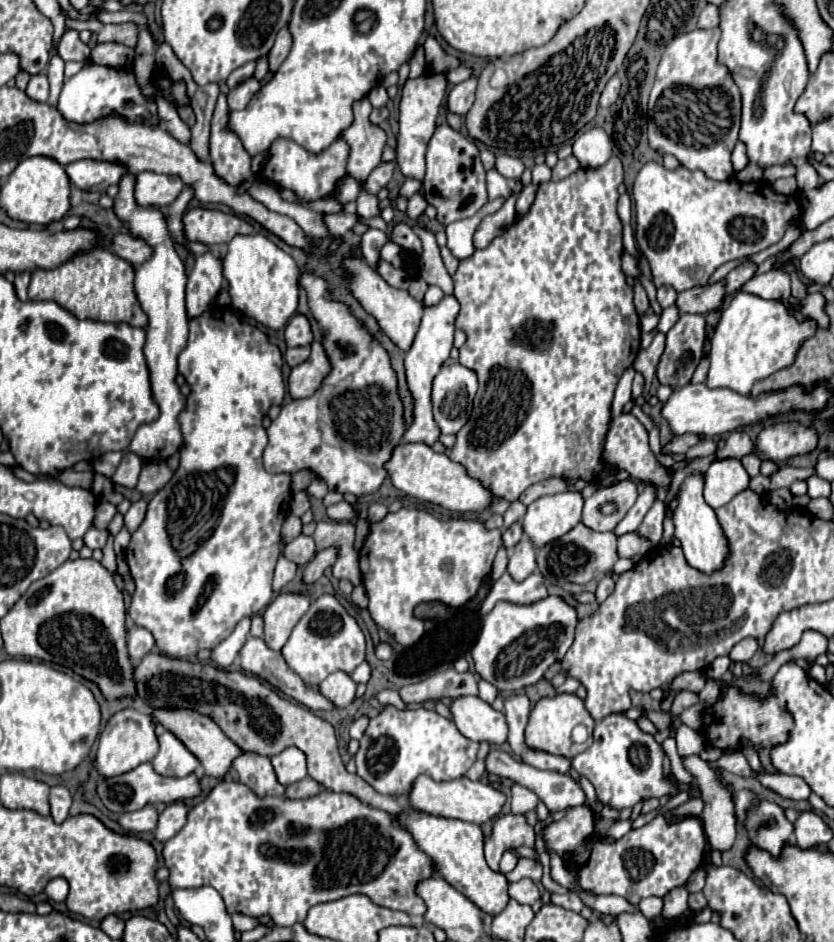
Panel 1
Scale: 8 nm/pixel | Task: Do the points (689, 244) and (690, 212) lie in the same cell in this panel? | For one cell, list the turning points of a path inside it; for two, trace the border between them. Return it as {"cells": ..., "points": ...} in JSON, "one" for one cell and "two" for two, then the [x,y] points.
{"cells":"one","points":[[683,228]]}

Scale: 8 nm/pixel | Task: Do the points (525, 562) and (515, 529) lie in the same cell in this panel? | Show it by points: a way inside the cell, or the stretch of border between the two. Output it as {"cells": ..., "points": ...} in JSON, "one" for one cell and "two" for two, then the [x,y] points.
{"cells":"two","points":[[509,551],[512,548],[514,548],[514,546],[518,545],[518,542],[520,542],[520,540],[523,538],[523,535]]}

